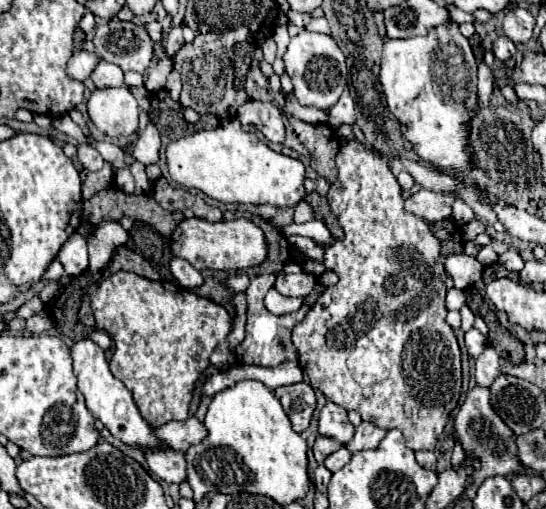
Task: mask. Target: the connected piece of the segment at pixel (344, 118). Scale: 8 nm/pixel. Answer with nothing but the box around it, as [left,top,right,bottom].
[328,88,364,142]

